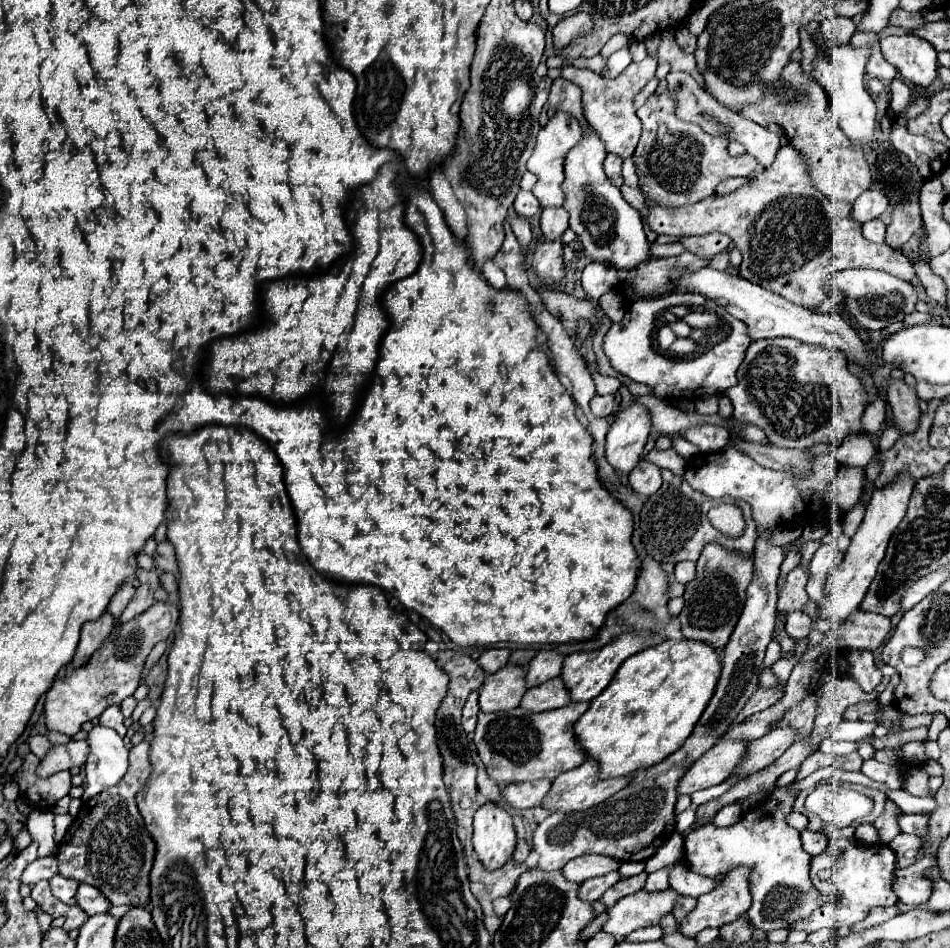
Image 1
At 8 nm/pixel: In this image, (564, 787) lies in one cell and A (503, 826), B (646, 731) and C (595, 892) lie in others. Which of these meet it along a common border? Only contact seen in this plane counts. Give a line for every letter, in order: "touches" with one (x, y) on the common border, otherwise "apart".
A: apart
B: touches (600, 770)
C: apart

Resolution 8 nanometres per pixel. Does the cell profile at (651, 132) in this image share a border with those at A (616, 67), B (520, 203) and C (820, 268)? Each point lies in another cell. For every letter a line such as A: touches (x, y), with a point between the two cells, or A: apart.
A: apart
B: apart
C: touches (684, 205)

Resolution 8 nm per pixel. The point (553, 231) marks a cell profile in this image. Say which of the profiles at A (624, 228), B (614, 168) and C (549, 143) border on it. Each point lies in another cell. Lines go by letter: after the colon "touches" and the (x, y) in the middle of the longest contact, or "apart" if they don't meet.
A: touches (568, 215)
B: apart
C: touches (551, 207)

